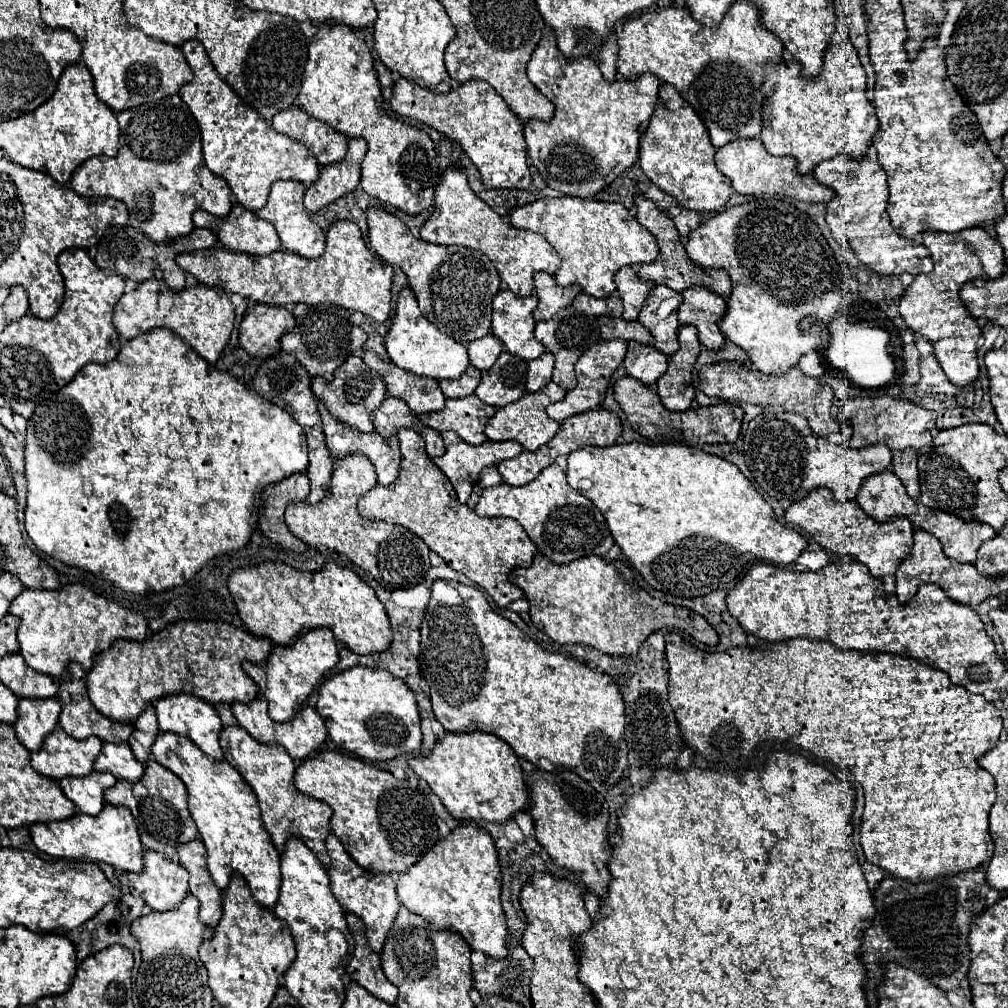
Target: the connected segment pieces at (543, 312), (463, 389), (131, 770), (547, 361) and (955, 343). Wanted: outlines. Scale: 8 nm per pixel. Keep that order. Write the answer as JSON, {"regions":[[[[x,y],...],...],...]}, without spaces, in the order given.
{"regions":[[[[538,272],[534,274],[534,288],[540,298],[540,304],[534,310],[534,320],[536,322],[546,322],[550,320],[558,310],[568,308],[572,300],[580,294],[580,288],[560,288],[554,282],[554,276]]],[[[470,366],[460,380],[442,380],[440,390],[444,392],[446,398],[466,398],[474,394],[478,382],[480,382],[480,370]]],[[[104,744],[100,756],[94,764],[96,772],[110,772],[118,780],[138,782],[144,774],[144,766],[134,760],[132,750],[128,744]]],[[[544,352],[538,360],[528,362],[528,392],[540,392],[548,382],[552,382],[552,368],[554,368],[554,356],[550,352]]],[[[970,228],[960,234],[946,234],[936,230],[922,232],[924,246],[932,252],[934,272],[928,276],[916,276],[906,288],[900,300],[900,316],[906,326],[928,338],[934,346],[934,356],[940,362],[946,378],[954,386],[970,386],[978,378],[976,344],[980,338],[980,328],[960,300],[962,284],[970,280],[996,280],[1004,274],[1004,252],[994,236],[986,230]]]]}

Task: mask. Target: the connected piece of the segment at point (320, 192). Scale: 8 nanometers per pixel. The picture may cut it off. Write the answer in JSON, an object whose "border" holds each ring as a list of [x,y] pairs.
{"border":[[[350,138],[346,158],[342,162],[320,168],[318,182],[306,190],[304,208],[314,214],[356,190],[360,184],[360,164],[364,154],[366,154],[364,140]]]}

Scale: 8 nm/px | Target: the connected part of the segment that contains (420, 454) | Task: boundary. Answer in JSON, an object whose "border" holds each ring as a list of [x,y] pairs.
{"border":[[[408,428],[398,432],[402,470],[394,486],[376,486],[358,500],[358,512],[370,520],[386,520],[400,524],[420,536],[426,546],[444,562],[468,576],[474,584],[490,594],[498,608],[524,598],[524,592],[514,586],[508,576],[512,570],[532,564],[536,546],[530,542],[524,528],[510,518],[480,518],[466,504],[460,504],[450,480],[424,452],[424,440]]]}

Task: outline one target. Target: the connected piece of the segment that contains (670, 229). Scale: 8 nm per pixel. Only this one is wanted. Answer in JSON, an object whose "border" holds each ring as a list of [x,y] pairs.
{"border":[[[634,198],[634,204],[636,204],[638,222],[656,236],[658,248],[660,248],[660,254],[652,264],[638,266],[638,278],[642,282],[664,284],[664,286],[668,286],[668,288],[672,288],[676,292],[684,292],[686,288],[692,288],[692,286],[702,286],[702,288],[708,288],[710,292],[714,292],[714,294],[718,294],[722,298],[730,296],[730,276],[724,270],[706,270],[706,268],[700,268],[700,266],[692,264],[692,260],[688,260],[688,256],[686,256],[686,250],[684,250],[684,246],[680,242],[680,234],[674,228],[672,220],[664,212],[660,212],[652,200]]]}

